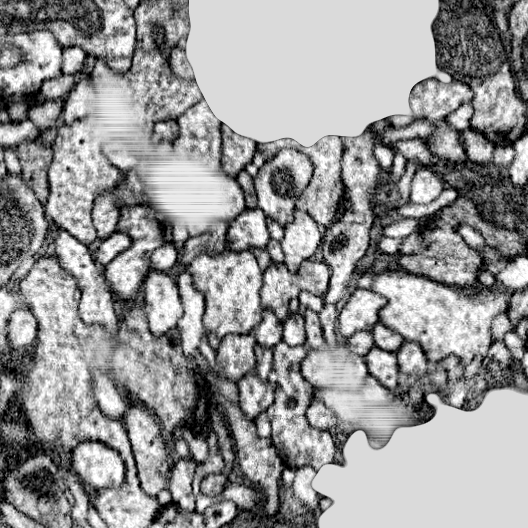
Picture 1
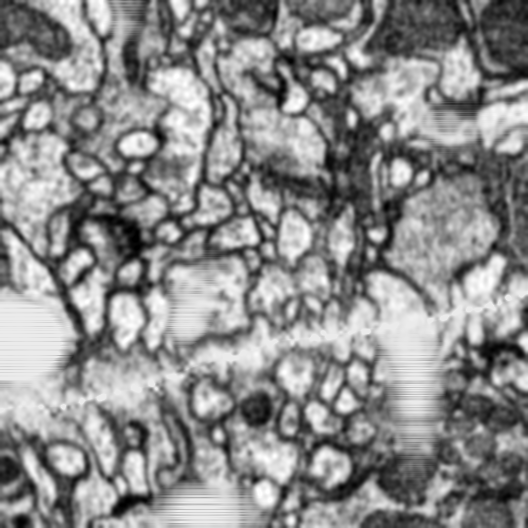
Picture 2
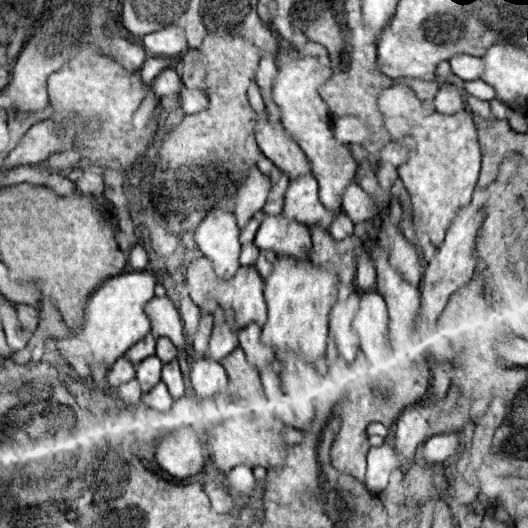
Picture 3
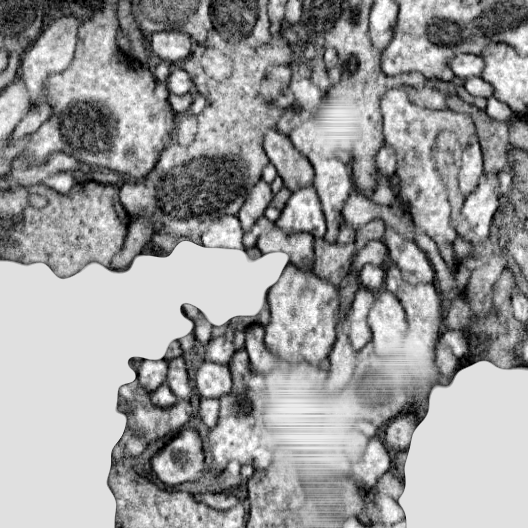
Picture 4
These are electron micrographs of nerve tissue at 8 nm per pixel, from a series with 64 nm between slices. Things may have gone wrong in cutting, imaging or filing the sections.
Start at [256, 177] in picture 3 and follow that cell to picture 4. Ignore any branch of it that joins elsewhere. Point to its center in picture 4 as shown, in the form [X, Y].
[258, 202]

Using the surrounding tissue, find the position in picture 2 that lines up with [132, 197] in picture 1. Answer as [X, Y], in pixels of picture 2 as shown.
[88, 206]

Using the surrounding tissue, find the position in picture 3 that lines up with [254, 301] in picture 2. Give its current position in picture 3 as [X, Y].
[260, 307]

